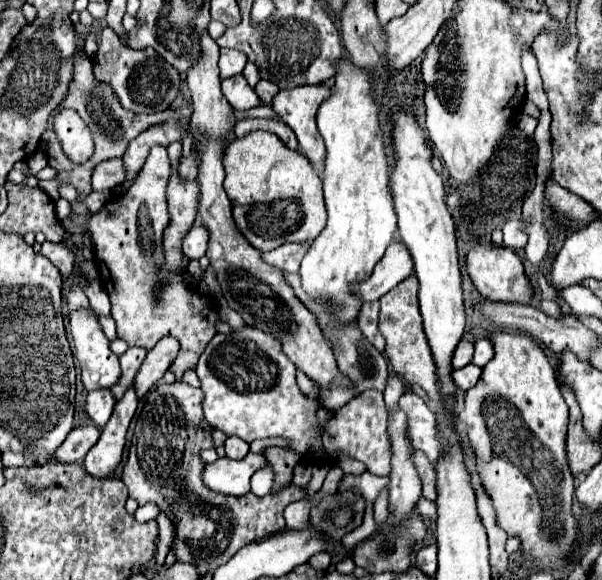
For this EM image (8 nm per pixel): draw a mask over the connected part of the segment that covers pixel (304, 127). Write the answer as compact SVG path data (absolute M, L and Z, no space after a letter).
M304 85L300 89L284 89L284 91L278 91L276 93L276 99L272 99L274 113L278 115L278 119L282 123L286 123L288 127L292 127L292 131L298 137L298 147L300 147L302 155L316 167L318 175L322 175L322 171L324 171L326 147L324 147L324 141L322 141L322 137L318 133L318 127L316 127L316 111L318 111L320 103L324 101L324 97L328 99L328 95L330 95L330 89L324 87L324 85Z

